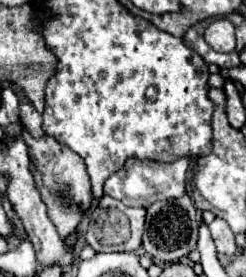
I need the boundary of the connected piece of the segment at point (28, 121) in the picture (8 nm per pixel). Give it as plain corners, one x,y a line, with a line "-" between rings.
29,102
21,104
21,106
19,106
19,110
21,110
21,122
23,122
23,126
25,126
25,128
35,136
35,138
43,136
43,128
41,128
41,114
39,114
39,112
35,112
35,108
33,108

